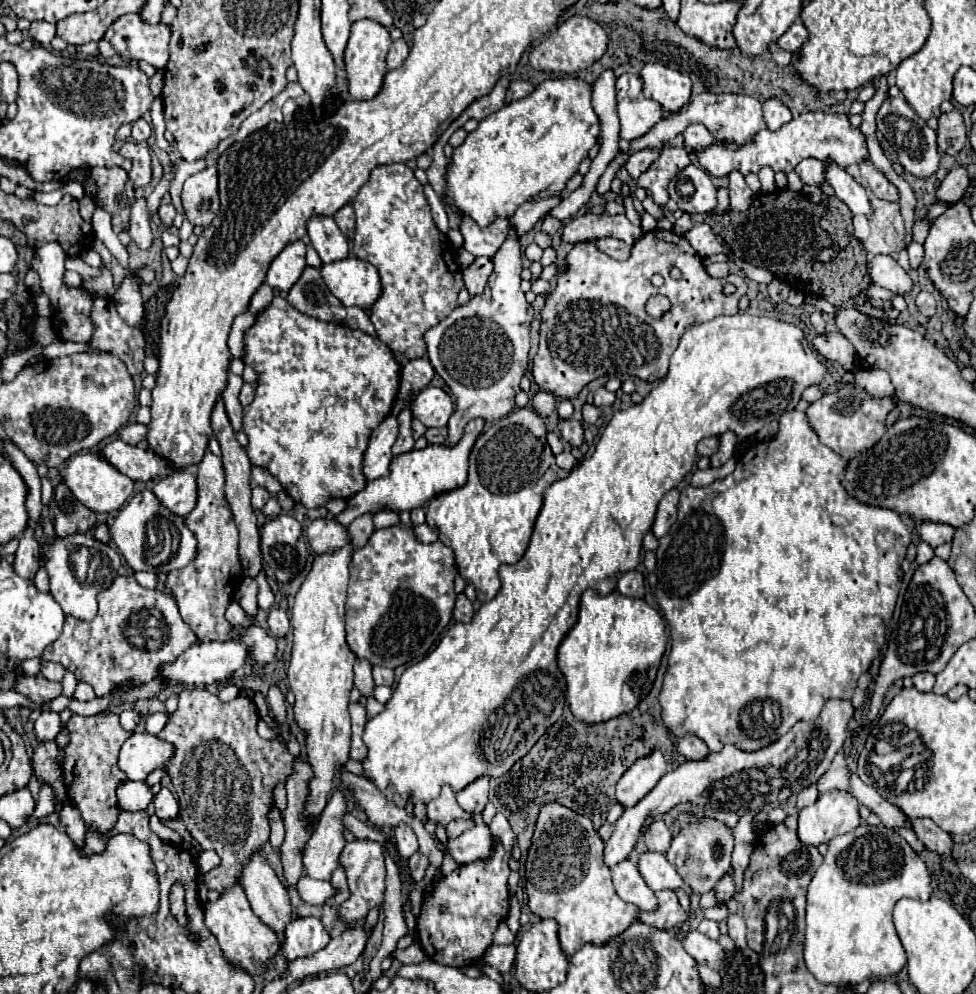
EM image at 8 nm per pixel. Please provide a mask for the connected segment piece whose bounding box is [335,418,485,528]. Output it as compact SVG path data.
M473 418L465 426L465 434L457 446L453 446L453 448L447 448L445 444L427 446L423 450L413 450L413 452L393 458L389 476L367 482L365 490L361 490L359 494L355 494L353 498L347 500L347 508L341 514L337 514L335 520L347 528L357 516L361 516L365 512L379 512L383 508L389 508L393 512L413 510L413 508L423 506L425 502L429 502L433 496L437 496L441 492L463 486L467 480L467 466L469 466L467 458L469 458L469 452L475 444L477 436L483 432L483 426L485 426L483 418Z

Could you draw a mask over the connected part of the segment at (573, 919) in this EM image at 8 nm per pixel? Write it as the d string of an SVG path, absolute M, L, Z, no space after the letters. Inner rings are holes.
M545 804L539 812L539 820L535 826L533 834L533 844L529 848L527 864L525 864L525 874L527 874L527 898L529 898L529 908L535 916L541 920L557 920L557 934L559 934L559 944L561 950L571 956L579 946L591 942L595 946L603 946L603 942L611 942L611 938L617 938L631 926L635 920L639 920L639 908L633 904L623 902L613 888L611 882L611 872L603 862L603 840L599 834L593 830L593 824L589 818L561 806L561 804Z

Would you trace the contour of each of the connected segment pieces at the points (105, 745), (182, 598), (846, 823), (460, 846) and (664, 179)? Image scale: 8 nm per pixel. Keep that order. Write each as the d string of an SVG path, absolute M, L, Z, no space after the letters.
M73 714L65 726L65 732L69 736L69 742L63 748L61 772L63 772L63 784L67 788L67 798L81 812L81 818L89 830L107 834L109 830L113 830L117 816L121 812L117 800L117 788L121 782L127 780L127 774L119 770L117 758L119 748L131 736L131 732L121 728L117 714L91 716L91 718Z
M205 452L205 458L197 466L197 486L199 486L197 506L185 520L199 540L197 558L181 570L171 570L167 576L167 586L175 594L175 602L179 606L181 618L193 628L193 632L199 636L201 642L237 640L237 642L247 644L249 652L253 654L259 666L267 664L275 658L277 640L255 624L247 626L243 636L237 636L233 632L233 626L223 616L225 608L231 602L233 592L237 590L241 582L241 564L237 556L237 526L233 522L229 504L225 500L225 472L223 472L223 464L219 456Z
M845 790L825 792L813 806L799 812L799 840L819 846L833 836L847 834L859 826L859 802Z
M487 824L473 826L463 832L455 840L447 840L443 844L443 854L449 854L457 864L469 864L475 860L483 860L491 856L493 838Z
M677 146L663 148L659 152L659 158L649 166L649 170L639 176L637 184L641 188L645 188L647 194L659 206L663 206L669 200L667 186L669 186L671 178L675 178L675 174L679 174L679 170L683 170L689 164L691 164L691 160L689 160L687 148L677 148Z

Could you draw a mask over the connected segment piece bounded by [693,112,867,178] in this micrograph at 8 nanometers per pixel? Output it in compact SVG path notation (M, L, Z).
M807 112L775 132L761 130L759 134L755 134L751 142L737 144L737 148L729 148L727 140L717 140L715 144L703 150L695 150L693 154L703 170L707 170L715 178L723 178L729 176L733 170L739 170L743 176L747 176L749 172L757 174L763 166L769 166L775 172L777 170L791 172L803 158L817 158L821 162L827 162L827 158L831 158L831 162L839 162L839 166L847 166L847 164L867 160L867 144L861 130L849 128L847 116Z

